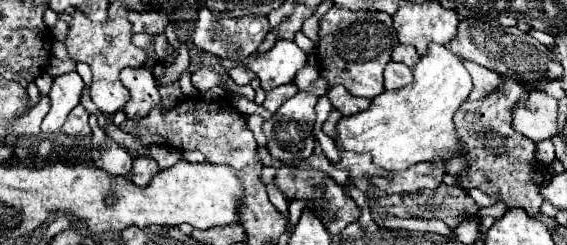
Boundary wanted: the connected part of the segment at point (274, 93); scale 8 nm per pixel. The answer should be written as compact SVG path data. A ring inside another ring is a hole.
M284 84L284 86L280 86L280 88L270 90L270 92L266 94L266 100L264 100L262 106L264 106L268 112L274 114L274 112L284 104L284 100L292 98L294 94L298 94L298 86L296 86L296 84Z

